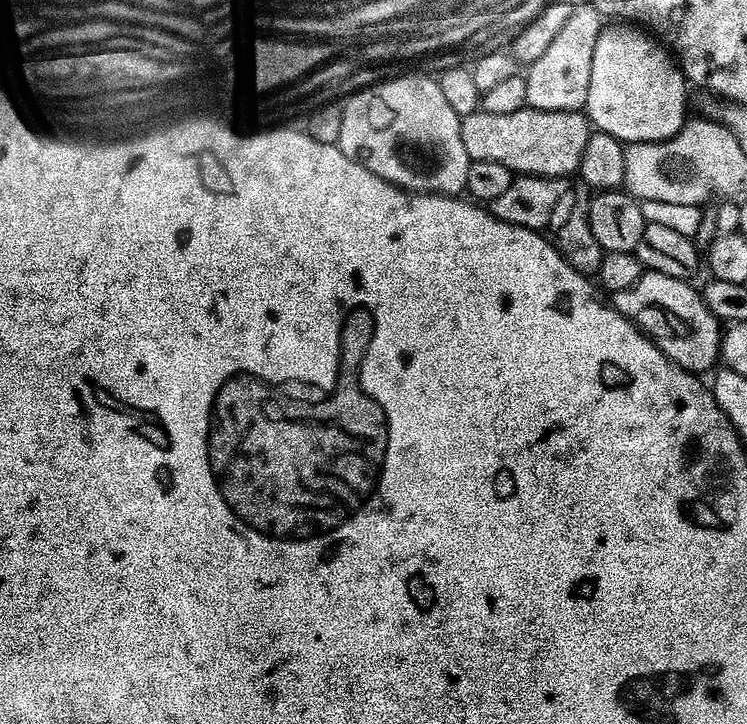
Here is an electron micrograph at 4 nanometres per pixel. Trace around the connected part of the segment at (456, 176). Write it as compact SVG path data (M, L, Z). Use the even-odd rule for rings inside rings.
M431 75L400 76L397 80L385 78L371 88L351 93L342 107L342 134L339 147L346 158L358 162L366 170L378 174L388 184L394 184L413 194L456 196L466 189L466 174L470 157L466 154L465 133L460 133L462 117L446 103L439 83Z

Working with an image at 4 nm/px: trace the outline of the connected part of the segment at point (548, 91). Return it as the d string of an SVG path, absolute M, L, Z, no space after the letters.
M591 3L573 7L566 26L550 42L546 54L533 64L527 65L524 81L526 82L527 107L546 110L547 112L579 112L587 102L587 91L590 87L591 62L594 55L594 44L600 34L602 17L600 11Z

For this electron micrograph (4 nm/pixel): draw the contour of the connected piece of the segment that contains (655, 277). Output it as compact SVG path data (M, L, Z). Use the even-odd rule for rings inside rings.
M645 271L634 286L615 293L614 307L656 344L672 363L690 373L704 374L720 356L722 324L708 309L703 295L694 285L687 280L670 278L670 274Z

